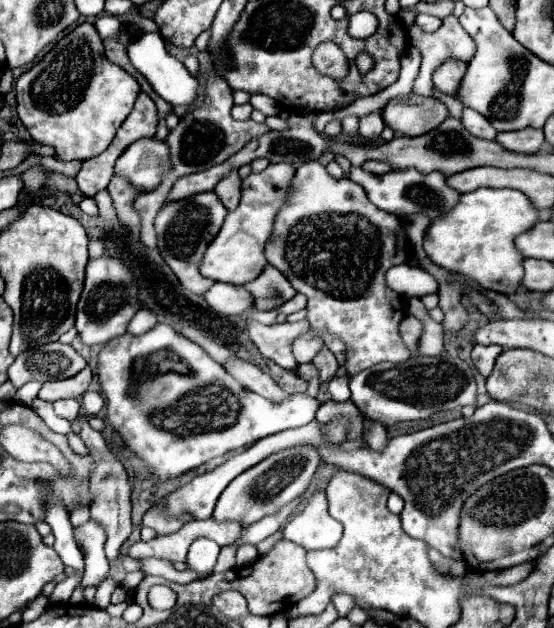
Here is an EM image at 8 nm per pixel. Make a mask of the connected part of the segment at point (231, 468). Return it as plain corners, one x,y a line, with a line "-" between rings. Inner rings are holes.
314,420
312,424
308,426
302,426
302,428
296,428
296,430
284,430
280,434
272,434
264,440
258,440
256,444
252,444
250,448
246,448
244,452
232,456
230,460
226,460
224,464
216,466
212,472
206,472
206,474
200,474
196,476
192,482
188,482
186,486
178,488
176,492
172,492
168,498
166,498
166,506
168,506
168,514
182,514
182,512
190,512
194,518
210,518
212,512
214,512
214,506
216,506
216,500
220,498
220,494
224,492
224,488
238,476
242,474
244,470
248,470
250,466
258,464
260,460
264,460
266,456
270,456
272,452
278,452
278,450
284,450
284,448
292,448
292,444
320,444
320,422

